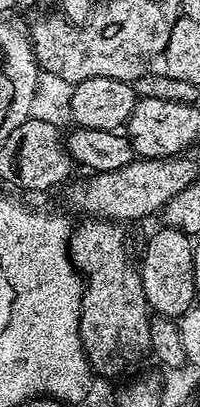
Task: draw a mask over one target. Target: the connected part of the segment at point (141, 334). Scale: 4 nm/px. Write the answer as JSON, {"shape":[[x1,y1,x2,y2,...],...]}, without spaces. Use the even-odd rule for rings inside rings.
{"shape":[[82,219,70,235,70,262,82,274,82,310,80,311,80,339,90,368,99,378,118,377,130,369,142,356,150,353,150,318,152,310,146,302,144,283,139,266,130,258,126,233,117,221]]}

